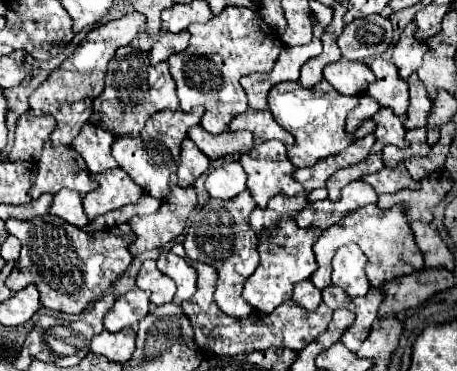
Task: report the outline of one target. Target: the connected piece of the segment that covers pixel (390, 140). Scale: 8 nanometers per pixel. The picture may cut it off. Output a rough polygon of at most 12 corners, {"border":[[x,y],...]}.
{"border":[[380,108],[376,146],[406,146],[406,114]]}

